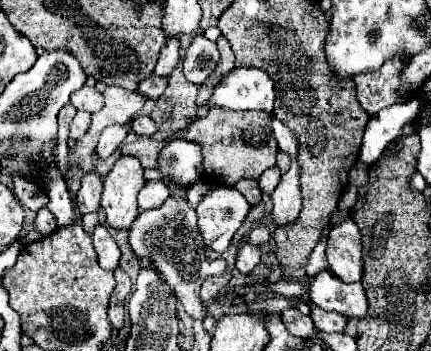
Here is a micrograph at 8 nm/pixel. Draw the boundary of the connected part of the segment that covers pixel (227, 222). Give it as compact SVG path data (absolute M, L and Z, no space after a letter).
M212 185L196 207L204 243L222 253L230 245L226 239L232 241L248 211L250 203L236 187Z

